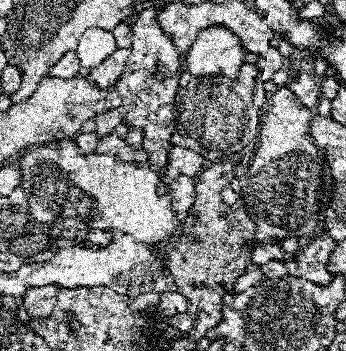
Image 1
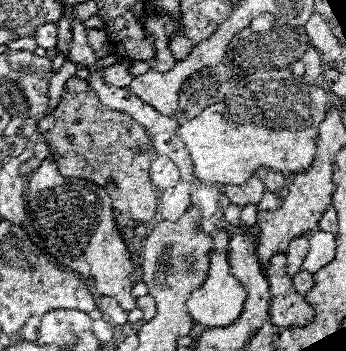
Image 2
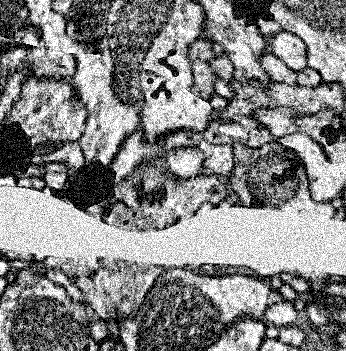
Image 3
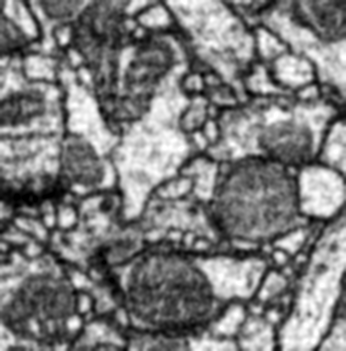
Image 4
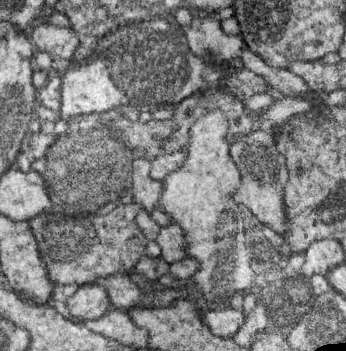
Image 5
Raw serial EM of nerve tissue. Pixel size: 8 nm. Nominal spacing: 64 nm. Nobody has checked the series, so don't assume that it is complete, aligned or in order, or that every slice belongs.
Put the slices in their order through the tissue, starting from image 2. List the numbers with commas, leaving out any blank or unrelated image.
2, 3, 1, 4, 5

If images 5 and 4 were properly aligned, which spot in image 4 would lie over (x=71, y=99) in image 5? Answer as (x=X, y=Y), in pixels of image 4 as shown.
(x=253, y=275)

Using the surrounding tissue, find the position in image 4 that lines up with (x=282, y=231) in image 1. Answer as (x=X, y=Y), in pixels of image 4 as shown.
(x=127, y=295)

